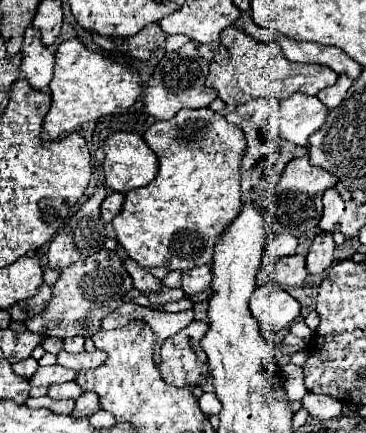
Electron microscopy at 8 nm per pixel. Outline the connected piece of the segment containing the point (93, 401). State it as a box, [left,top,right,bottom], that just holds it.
[71,393,99,417]

